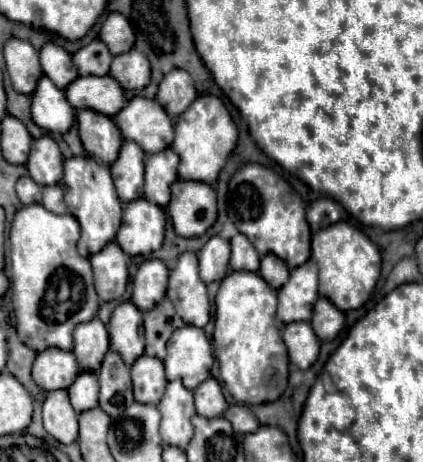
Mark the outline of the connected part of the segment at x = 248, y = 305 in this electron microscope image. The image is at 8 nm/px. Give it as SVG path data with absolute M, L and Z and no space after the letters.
M232 272L222 280L216 294L216 322L212 340L214 354L220 364L220 380L238 402L262 404L280 398L288 382L288 354L276 324L276 290L268 288L268 284L264 284L256 272Z

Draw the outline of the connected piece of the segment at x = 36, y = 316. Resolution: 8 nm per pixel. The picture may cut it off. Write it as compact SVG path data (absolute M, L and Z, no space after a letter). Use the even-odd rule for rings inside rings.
M30 204L30 206L22 206L14 220L12 220L12 230L10 230L10 260L12 260L12 306L16 312L16 320L18 320L18 334L20 340L24 340L24 344L28 344L32 350L42 352L44 348L60 348L60 350L70 350L72 348L72 330L76 324L86 322L90 318L96 316L98 312L98 296L96 290L92 286L92 268L90 262L86 258L82 258L76 250L76 242L80 238L80 226L76 224L76 218L72 214L54 214L48 212L42 204ZM58 270L66 270L68 282L72 282L72 304L58 304L56 300L56 310L54 310L54 320L48 320L42 314L42 296L46 296L46 290L50 288L50 278L52 274L56 274Z

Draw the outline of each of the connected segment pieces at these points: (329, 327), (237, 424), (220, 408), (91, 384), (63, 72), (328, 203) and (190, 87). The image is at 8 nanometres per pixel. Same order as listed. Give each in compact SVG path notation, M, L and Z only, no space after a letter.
M318 298L314 304L312 328L320 340L334 340L344 326L344 312L340 312L328 298Z
M234 404L230 406L224 416L230 420L232 428L236 434L248 434L248 432L256 432L256 428L260 426L260 422L256 420L256 416L244 406L244 404Z
M206 378L196 390L194 390L194 404L196 404L196 412L200 416L220 416L228 404L224 400L224 394L222 394L222 388L218 384L216 378Z
M80 372L74 384L68 388L72 408L76 412L84 412L88 408L96 408L98 400L98 376L94 372Z
M46 42L42 46L40 64L42 64L42 72L62 90L78 76L78 70L72 62L72 56L64 48L60 48L52 42Z
M320 198L320 200L314 200L309 204L310 206L306 210L306 218L312 232L318 232L320 228L326 228L326 226L342 220L344 210L332 198Z
M174 68L162 78L158 86L158 94L156 94L156 100L172 118L180 116L192 104L194 98L196 98L194 82L190 74L180 68Z

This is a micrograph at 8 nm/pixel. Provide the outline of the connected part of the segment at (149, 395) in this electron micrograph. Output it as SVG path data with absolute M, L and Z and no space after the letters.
M142 354L130 368L134 382L134 398L144 404L158 404L168 384L164 376L164 364L158 358Z

